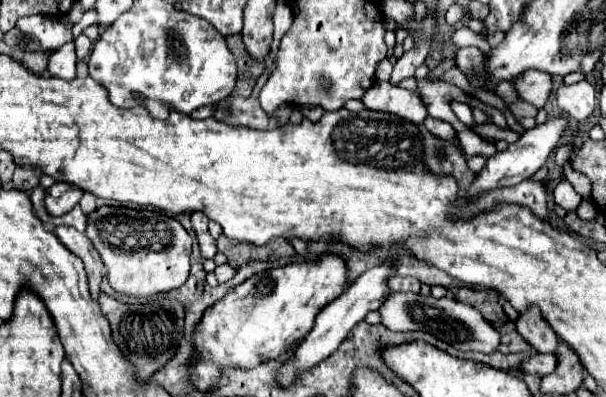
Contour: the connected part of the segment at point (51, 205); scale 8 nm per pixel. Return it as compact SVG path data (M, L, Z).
M53 183L45 191L45 209L49 215L65 215L71 211L79 199L83 197L83 191L73 183Z

